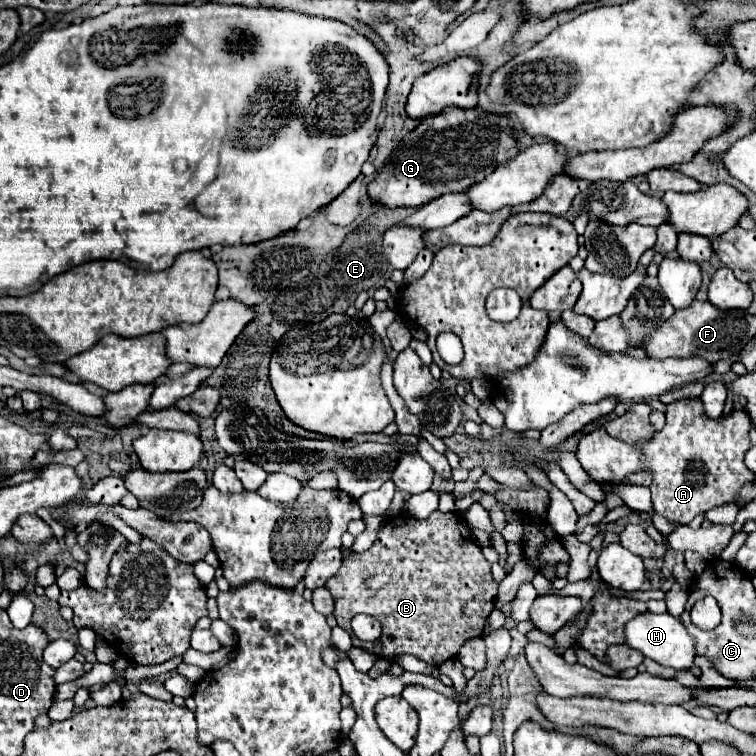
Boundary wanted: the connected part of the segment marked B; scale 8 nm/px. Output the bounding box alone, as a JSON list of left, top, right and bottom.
[326,512,498,666]

